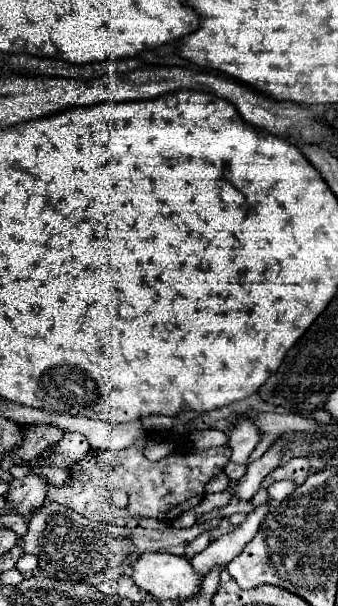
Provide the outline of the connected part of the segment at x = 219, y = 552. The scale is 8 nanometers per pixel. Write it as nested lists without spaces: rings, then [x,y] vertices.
[[[268,504],[254,508],[252,514],[248,514],[248,518],[234,532],[220,536],[206,550],[202,550],[200,554],[196,554],[192,558],[194,570],[198,574],[206,576],[214,564],[220,564],[220,566],[228,564],[236,556],[236,552],[240,552],[252,540],[252,536],[256,534],[256,530],[258,530],[258,526],[266,514],[268,514]]]

